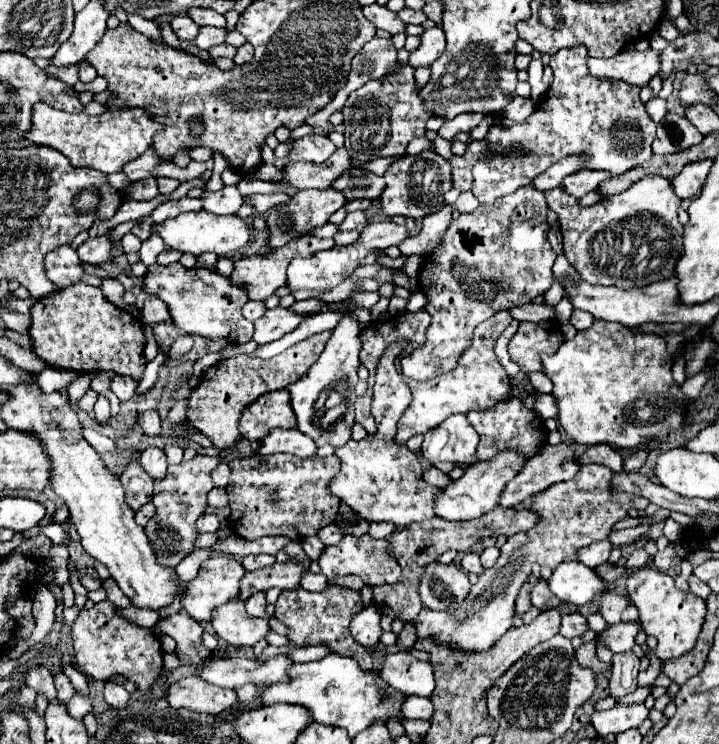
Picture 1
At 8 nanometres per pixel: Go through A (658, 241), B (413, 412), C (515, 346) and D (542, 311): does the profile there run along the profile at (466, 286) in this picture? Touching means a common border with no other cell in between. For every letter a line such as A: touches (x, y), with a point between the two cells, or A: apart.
A: touches (546, 201)
B: touches (461, 353)
C: apart
D: touches (520, 305)

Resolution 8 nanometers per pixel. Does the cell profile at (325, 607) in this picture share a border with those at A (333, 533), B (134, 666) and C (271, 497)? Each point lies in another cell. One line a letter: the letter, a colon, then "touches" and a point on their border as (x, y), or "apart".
A: apart
B: apart
C: apart

